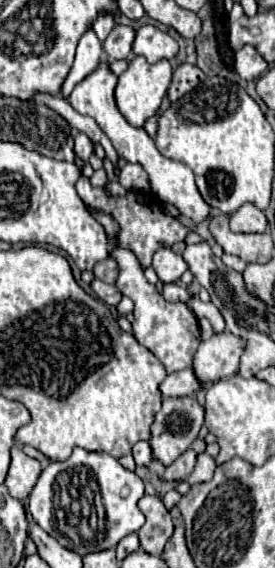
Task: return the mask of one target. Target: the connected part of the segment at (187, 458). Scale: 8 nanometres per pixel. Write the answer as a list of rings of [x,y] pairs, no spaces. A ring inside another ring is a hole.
[[[186,450],[182,456],[178,456],[164,472],[164,480],[176,480],[176,482],[182,482],[186,480],[192,470],[194,470],[194,464],[196,464],[196,452],[194,450]]]

